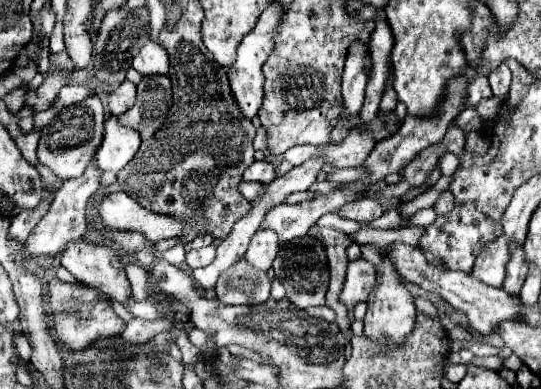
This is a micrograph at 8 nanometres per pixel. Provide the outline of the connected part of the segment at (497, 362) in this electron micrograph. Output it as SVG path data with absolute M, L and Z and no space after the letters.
M499 356L475 357L475 361L472 361L471 363L480 367L483 366L498 371L503 367L504 360Z

